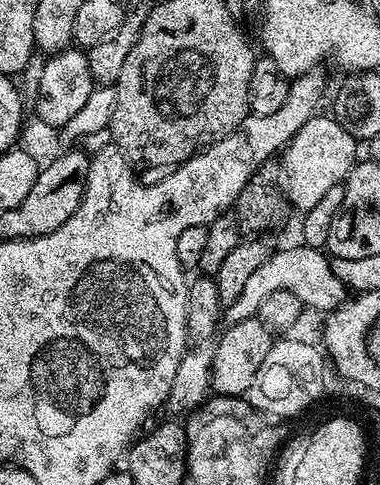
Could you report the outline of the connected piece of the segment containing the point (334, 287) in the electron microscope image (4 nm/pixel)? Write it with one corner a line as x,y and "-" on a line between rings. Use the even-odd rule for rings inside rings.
299,246
300,248
284,248
281,252
273,251
258,270
254,270
242,289
242,294
234,298
223,309
222,320
225,325
237,324
243,320
253,319
259,313
262,302
275,292
289,292
300,300
305,309
317,308
320,314
327,314
339,308
346,299
346,289
332,272
332,260
321,249

